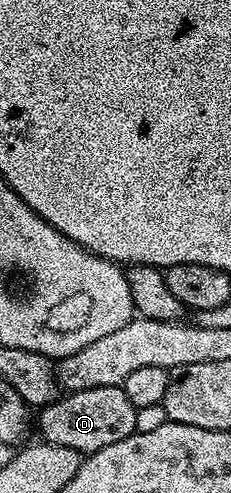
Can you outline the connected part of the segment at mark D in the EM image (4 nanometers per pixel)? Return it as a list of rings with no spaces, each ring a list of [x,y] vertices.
[[[123,386],[64,393],[54,402],[39,408],[39,438],[45,443],[66,445],[66,449],[74,449],[81,456],[87,457],[98,449],[106,449],[106,445],[114,445],[114,441],[122,441],[134,434],[138,429],[136,415],[138,409],[132,404],[130,397],[126,397]]]

